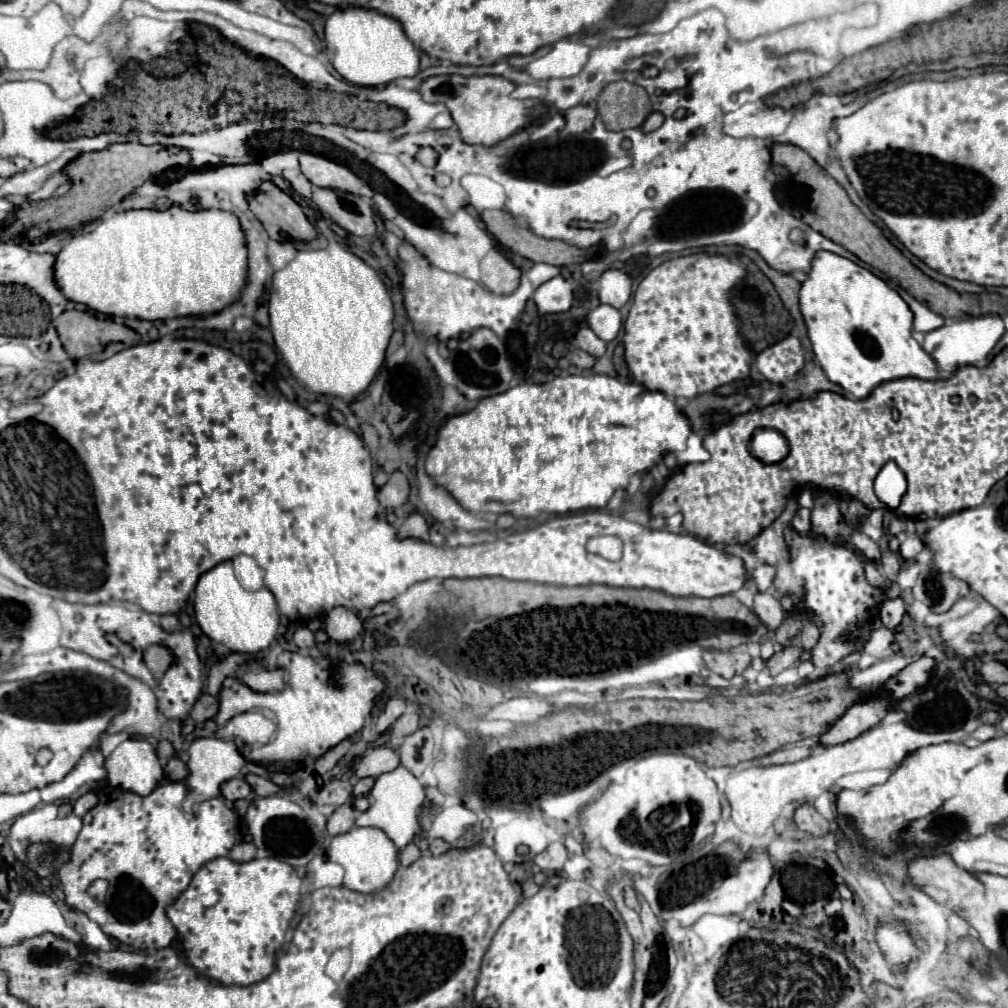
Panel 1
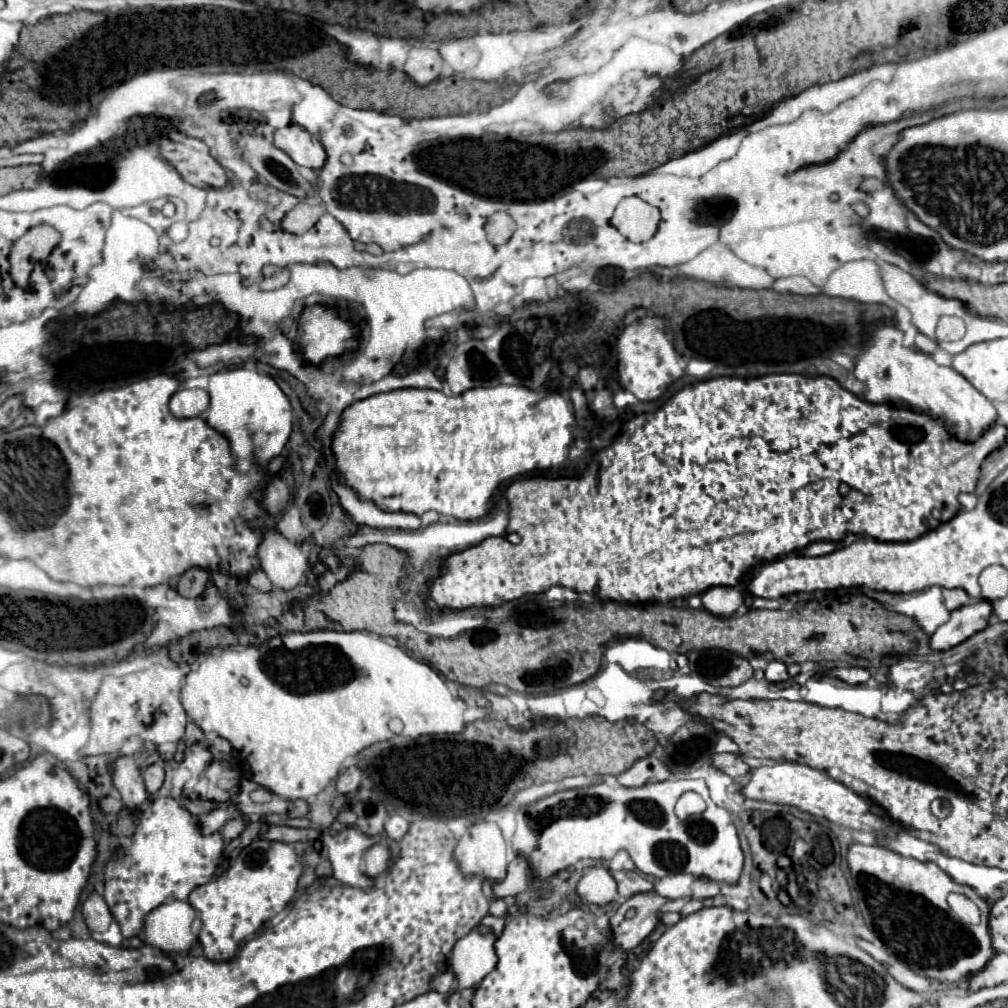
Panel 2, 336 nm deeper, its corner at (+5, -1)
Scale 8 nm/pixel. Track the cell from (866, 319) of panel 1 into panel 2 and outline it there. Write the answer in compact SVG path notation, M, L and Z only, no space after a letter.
M881 323L871 333L871 345L861 349L855 365L855 377L867 383L865 399L871 403L887 403L895 407L907 407L919 413L925 413L933 419L941 419L947 431L957 441L977 441L985 429L1001 423L995 407L971 385L963 375L951 367L941 367L933 361L931 355L925 355L917 349L903 347L903 333L899 327Z

